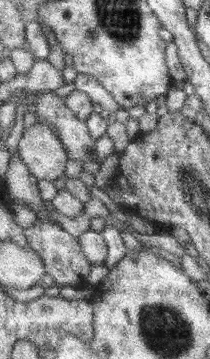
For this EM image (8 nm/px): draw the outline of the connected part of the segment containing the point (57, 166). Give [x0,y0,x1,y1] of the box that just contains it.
[18,123,69,181]

